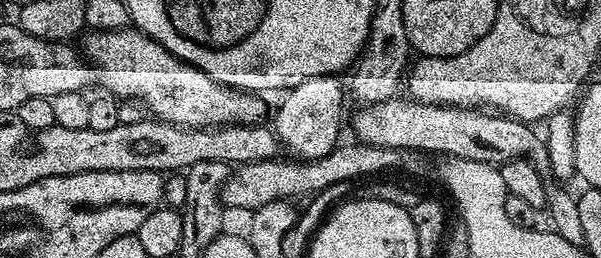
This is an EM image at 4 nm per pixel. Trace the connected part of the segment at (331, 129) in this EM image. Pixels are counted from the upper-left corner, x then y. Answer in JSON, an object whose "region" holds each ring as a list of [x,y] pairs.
{"region":[[[340,75],[316,76],[284,93],[285,101],[277,108],[271,127],[277,139],[289,148],[288,155],[298,161],[310,161],[331,154],[341,136],[341,107],[347,104],[347,88]]]}

